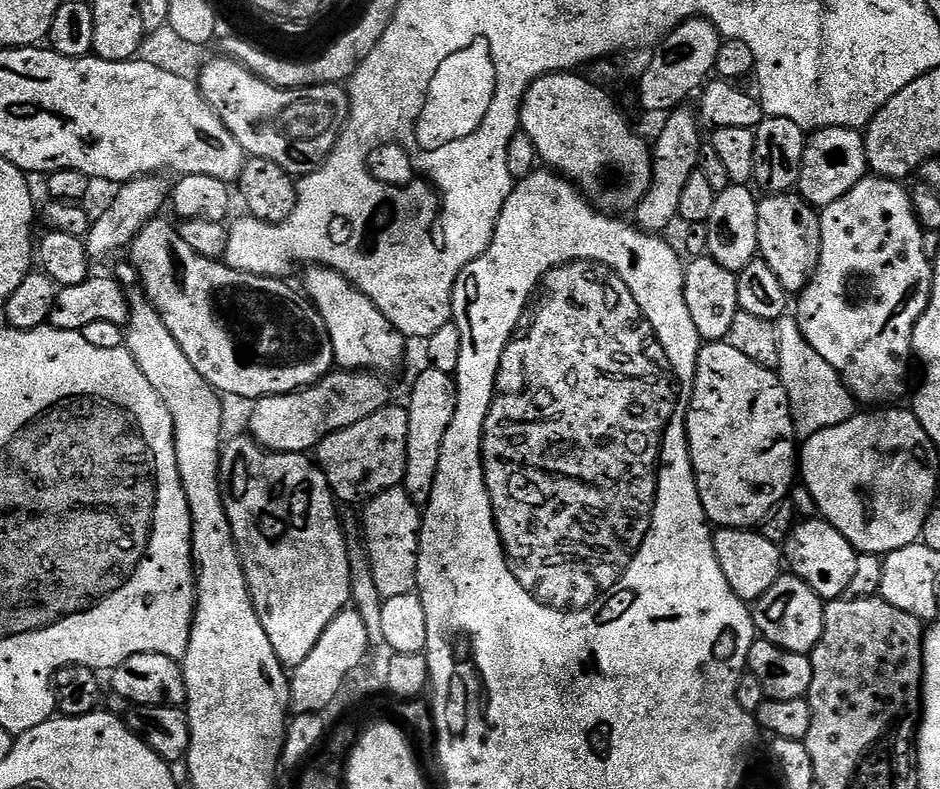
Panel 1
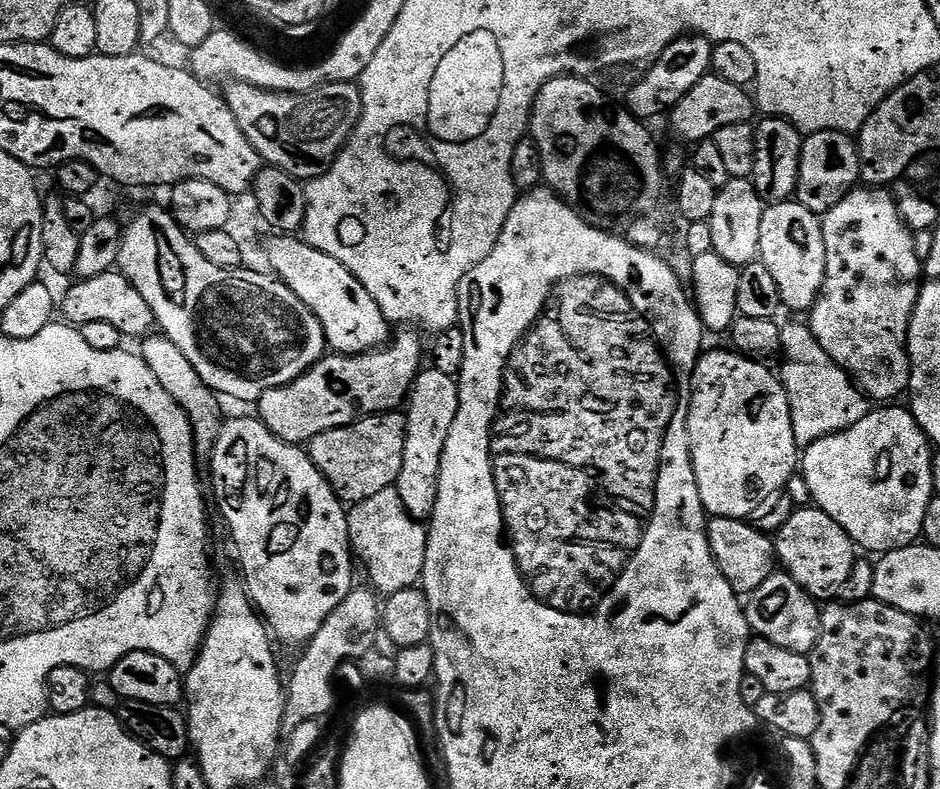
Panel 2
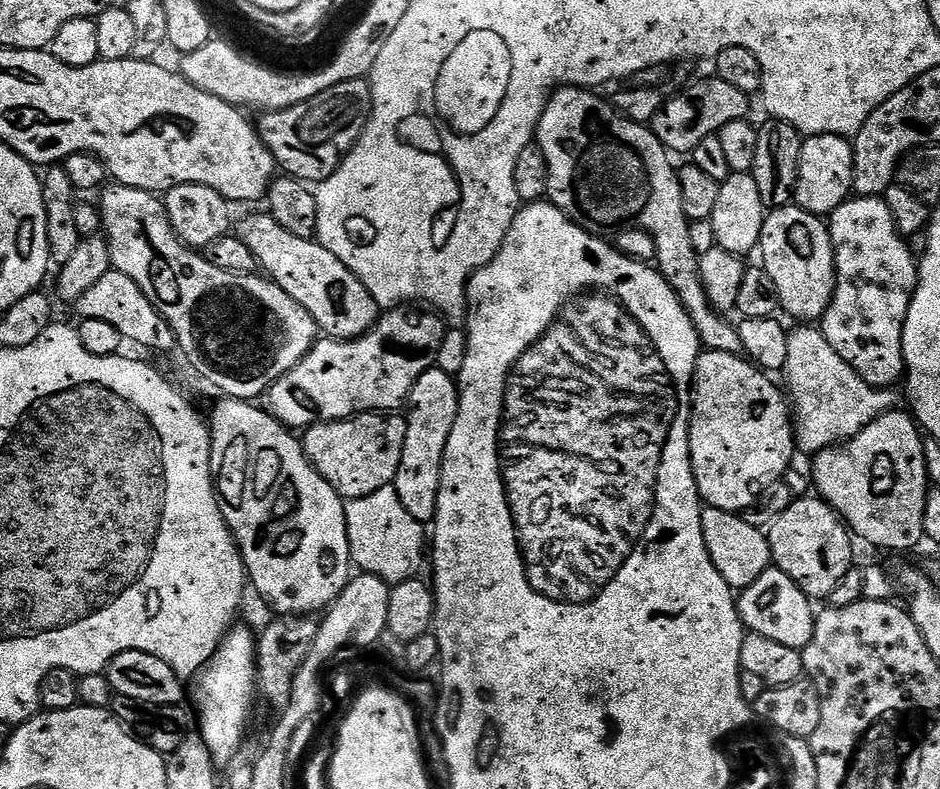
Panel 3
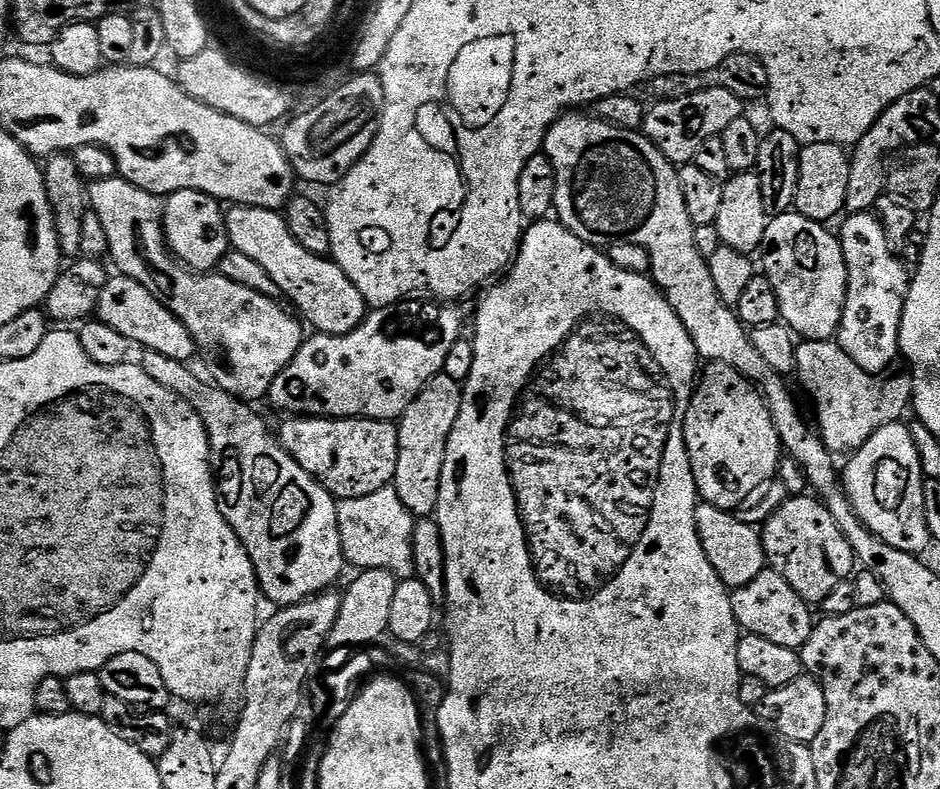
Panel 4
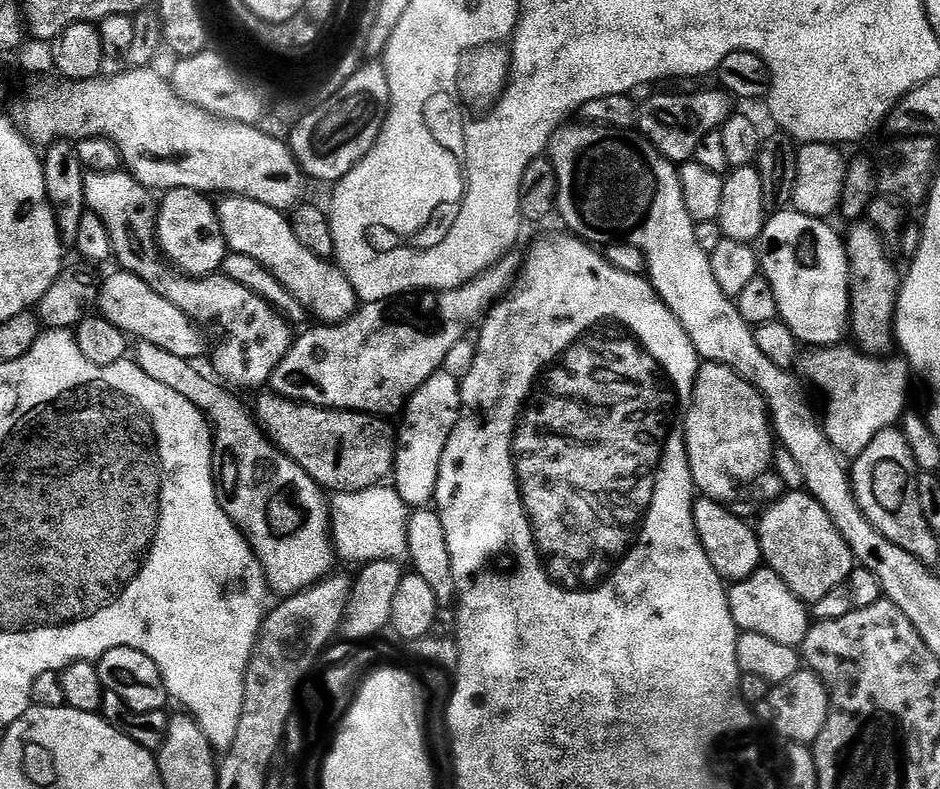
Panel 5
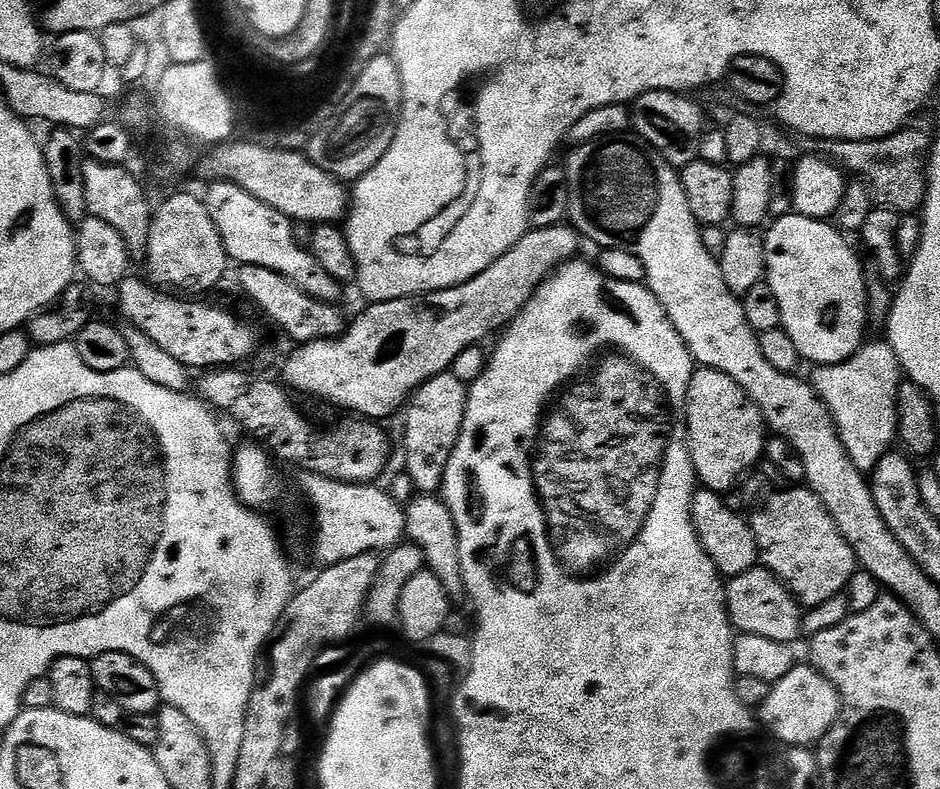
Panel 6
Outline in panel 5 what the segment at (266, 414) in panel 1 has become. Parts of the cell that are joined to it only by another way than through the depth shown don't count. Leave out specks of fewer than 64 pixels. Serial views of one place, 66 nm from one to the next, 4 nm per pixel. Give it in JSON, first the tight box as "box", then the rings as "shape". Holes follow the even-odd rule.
{"box":[270,254,517,418],"shape":[[[509,254],[495,264],[494,267],[481,271],[477,280],[472,280],[469,284],[464,284],[461,288],[445,287],[443,292],[435,293],[434,300],[436,304],[419,304],[419,299],[408,298],[403,302],[374,302],[373,304],[364,304],[349,320],[343,320],[340,324],[329,324],[327,326],[316,326],[320,328],[312,328],[309,332],[304,332],[295,337],[292,341],[292,349],[286,354],[286,358],[282,358],[282,362],[274,370],[270,381],[271,391],[278,396],[284,396],[288,400],[295,400],[297,404],[313,404],[315,408],[339,408],[346,412],[366,412],[370,416],[379,416],[381,418],[392,418],[392,415],[403,413],[405,404],[435,372],[441,371],[444,366],[446,354],[450,354],[450,350],[454,350],[454,346],[458,346],[458,342],[462,342],[469,335],[468,331],[475,329],[477,325],[483,321],[498,304],[498,301],[513,287],[514,281],[517,279],[515,255]]]}

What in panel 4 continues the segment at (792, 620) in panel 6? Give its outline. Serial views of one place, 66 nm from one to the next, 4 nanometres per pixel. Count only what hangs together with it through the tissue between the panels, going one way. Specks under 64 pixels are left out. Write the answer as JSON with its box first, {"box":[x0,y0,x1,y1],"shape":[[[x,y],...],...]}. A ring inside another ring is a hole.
{"box":[731,570,814,650],"shape":[[[766,570],[758,574],[754,582],[750,582],[744,588],[735,589],[731,598],[734,618],[747,635],[767,638],[778,646],[797,650],[803,648],[810,638],[814,627],[813,609],[808,601],[797,594],[794,586],[790,586],[786,578],[782,578],[782,574]]]}

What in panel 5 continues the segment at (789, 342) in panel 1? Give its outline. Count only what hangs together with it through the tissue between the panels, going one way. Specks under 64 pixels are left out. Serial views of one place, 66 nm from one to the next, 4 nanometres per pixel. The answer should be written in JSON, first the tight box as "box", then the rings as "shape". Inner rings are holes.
{"box":[807,346,910,458],"shape":[[[833,346],[813,351],[808,360],[807,383],[820,388],[824,400],[828,405],[822,408],[822,423],[828,441],[835,446],[837,452],[844,458],[861,456],[868,446],[874,442],[878,434],[882,434],[887,428],[896,428],[901,416],[904,415],[908,404],[908,376],[910,369],[903,359],[888,360],[878,356],[869,356],[855,347]]]}

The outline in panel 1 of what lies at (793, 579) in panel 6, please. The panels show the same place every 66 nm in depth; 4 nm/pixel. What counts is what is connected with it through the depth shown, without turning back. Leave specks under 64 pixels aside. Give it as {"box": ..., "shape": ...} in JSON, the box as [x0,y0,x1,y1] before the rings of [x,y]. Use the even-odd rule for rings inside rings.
{"box":[782,518,857,600],"shape":[[[823,518],[804,520],[793,524],[788,539],[783,541],[782,556],[790,567],[791,575],[802,578],[816,591],[823,600],[841,599],[848,592],[851,580],[854,579],[857,550],[830,522]]]}

